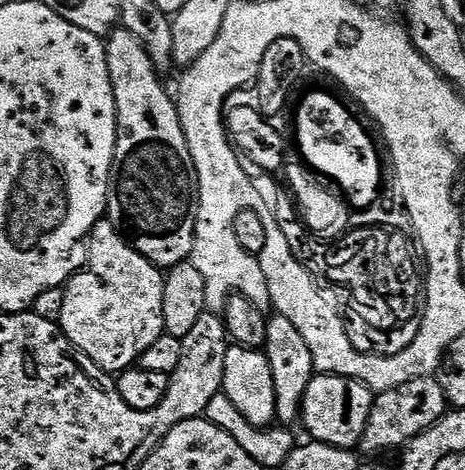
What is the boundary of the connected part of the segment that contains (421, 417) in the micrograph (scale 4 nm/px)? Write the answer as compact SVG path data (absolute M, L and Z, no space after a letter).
M427 376L408 380L408 384L400 384L391 390L381 391L372 404L372 412L368 416L368 428L364 428L364 436L360 447L361 453L378 454L381 450L394 450L405 447L412 439L437 424L448 413L448 403L444 396L444 388L437 377Z

